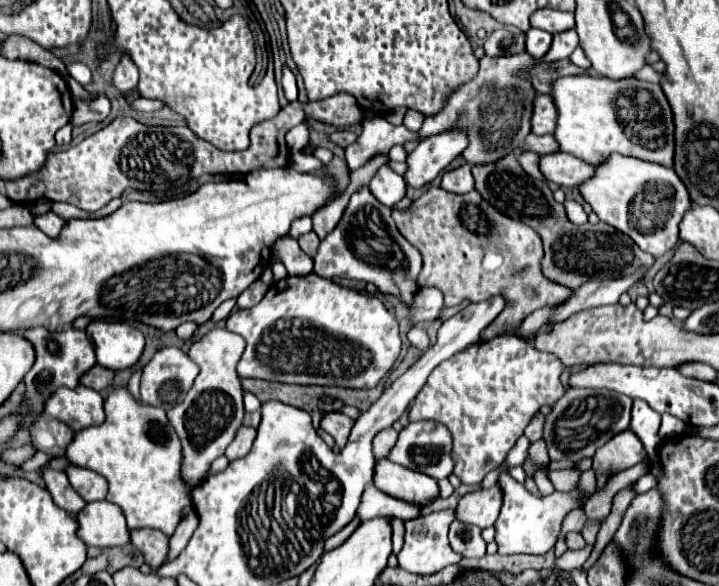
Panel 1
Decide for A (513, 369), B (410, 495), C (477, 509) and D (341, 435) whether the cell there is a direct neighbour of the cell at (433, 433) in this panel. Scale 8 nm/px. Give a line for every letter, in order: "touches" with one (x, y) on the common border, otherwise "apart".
A: touches (447, 431)
B: touches (412, 468)
C: apart
D: apart

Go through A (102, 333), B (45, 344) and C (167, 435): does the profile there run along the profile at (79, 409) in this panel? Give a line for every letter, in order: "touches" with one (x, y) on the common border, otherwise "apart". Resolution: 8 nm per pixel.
A: apart
B: touches (58, 389)
C: touches (97, 424)

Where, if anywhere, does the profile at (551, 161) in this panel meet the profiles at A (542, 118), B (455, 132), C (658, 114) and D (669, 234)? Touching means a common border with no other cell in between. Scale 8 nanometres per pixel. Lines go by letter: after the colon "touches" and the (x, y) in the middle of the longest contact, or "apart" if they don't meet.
A: apart
B: apart
C: touches (577, 158)
D: touches (587, 178)

